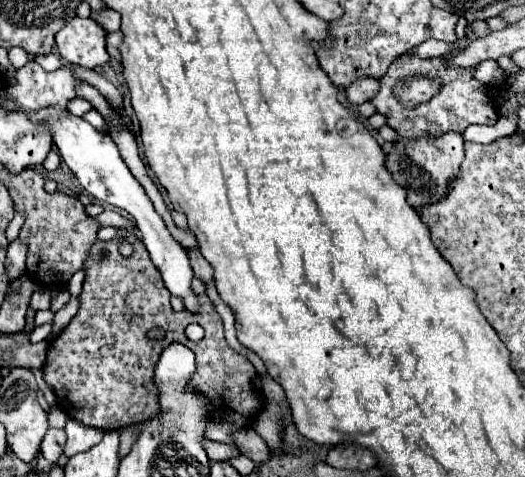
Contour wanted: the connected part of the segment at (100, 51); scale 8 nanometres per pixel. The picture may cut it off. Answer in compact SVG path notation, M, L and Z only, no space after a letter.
M74 17L56 33L56 45L62 59L86 69L96 69L108 63L106 31L92 19Z

